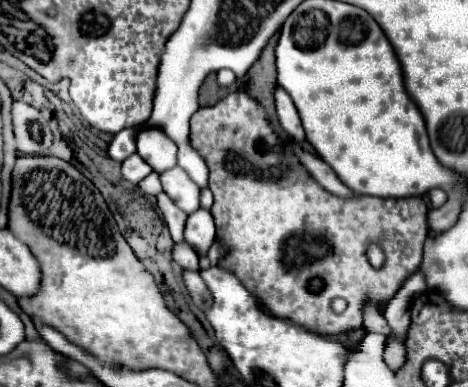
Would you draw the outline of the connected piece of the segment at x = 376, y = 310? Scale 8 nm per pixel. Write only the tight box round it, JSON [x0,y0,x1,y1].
[362,302,390,336]

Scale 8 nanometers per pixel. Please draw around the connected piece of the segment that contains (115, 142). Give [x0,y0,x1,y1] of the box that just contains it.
[107,128,136,162]

